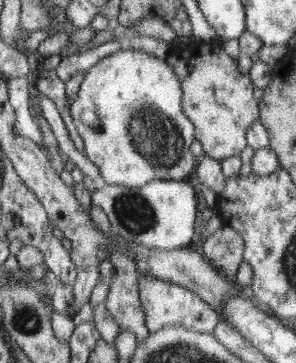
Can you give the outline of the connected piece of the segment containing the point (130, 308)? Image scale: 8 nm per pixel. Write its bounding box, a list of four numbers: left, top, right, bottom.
[104,253,150,343]

